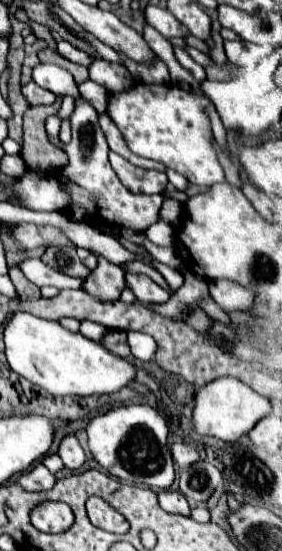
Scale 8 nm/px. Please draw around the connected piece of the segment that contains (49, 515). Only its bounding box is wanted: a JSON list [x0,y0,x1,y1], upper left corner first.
[31,501,74,533]

